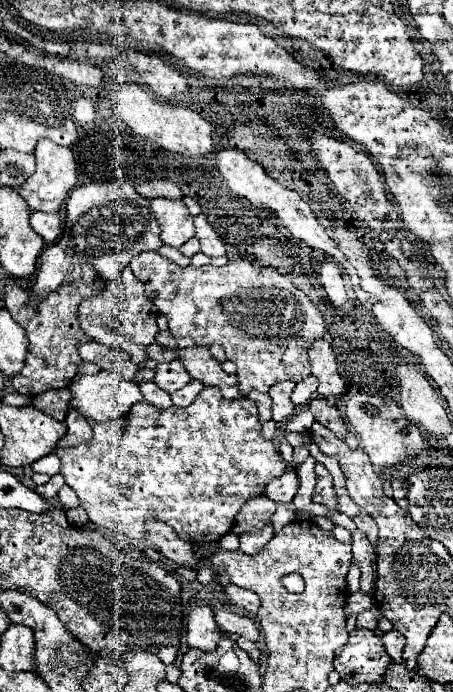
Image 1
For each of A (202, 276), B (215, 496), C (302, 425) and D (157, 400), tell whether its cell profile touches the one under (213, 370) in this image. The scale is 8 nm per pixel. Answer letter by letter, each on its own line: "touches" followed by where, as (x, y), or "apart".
A: touches (191, 346)
B: touches (223, 394)
C: apart
D: apart

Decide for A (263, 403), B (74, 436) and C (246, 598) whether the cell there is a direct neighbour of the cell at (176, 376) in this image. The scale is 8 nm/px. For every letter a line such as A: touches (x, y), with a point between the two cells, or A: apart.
A: apart
B: apart
C: apart

